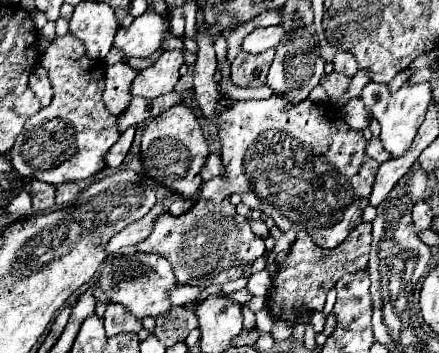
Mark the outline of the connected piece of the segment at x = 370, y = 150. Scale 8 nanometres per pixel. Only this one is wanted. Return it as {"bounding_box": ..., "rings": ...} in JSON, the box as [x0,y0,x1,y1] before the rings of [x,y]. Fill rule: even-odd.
{"bounding_box":[367,139,393,163],"rings":[[[373,139],[373,141],[367,143],[367,155],[373,157],[377,163],[385,163],[385,161],[393,159],[393,157],[389,157],[389,153],[385,153],[385,149],[383,149],[379,139]]]}

